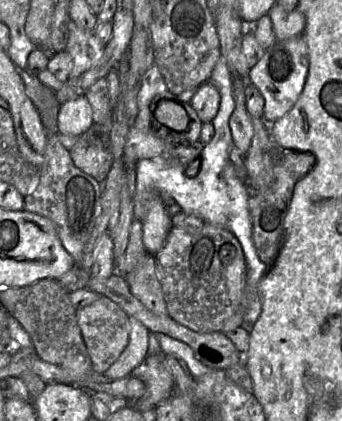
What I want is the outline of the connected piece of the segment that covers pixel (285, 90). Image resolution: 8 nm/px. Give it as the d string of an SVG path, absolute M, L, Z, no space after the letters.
M301 35L275 40L272 46L265 49L263 57L250 69L249 82L261 92L265 100L264 120L273 123L283 117L298 100L308 74L308 47Z

